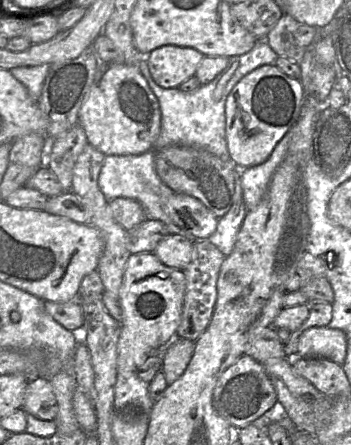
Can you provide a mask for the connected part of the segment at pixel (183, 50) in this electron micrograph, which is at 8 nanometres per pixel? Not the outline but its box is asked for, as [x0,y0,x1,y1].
[147,45,204,88]

